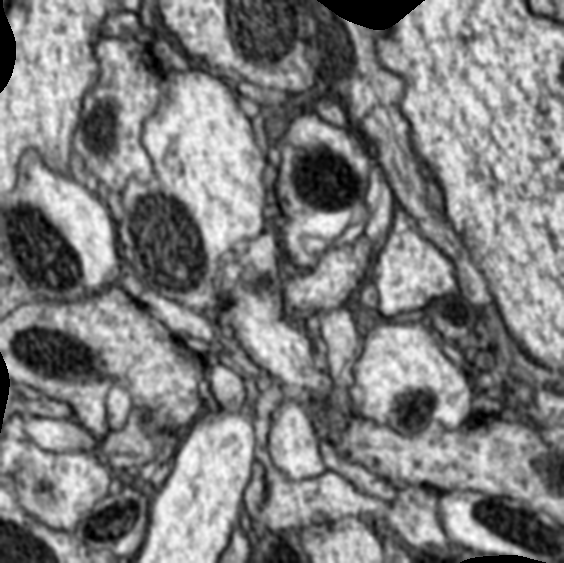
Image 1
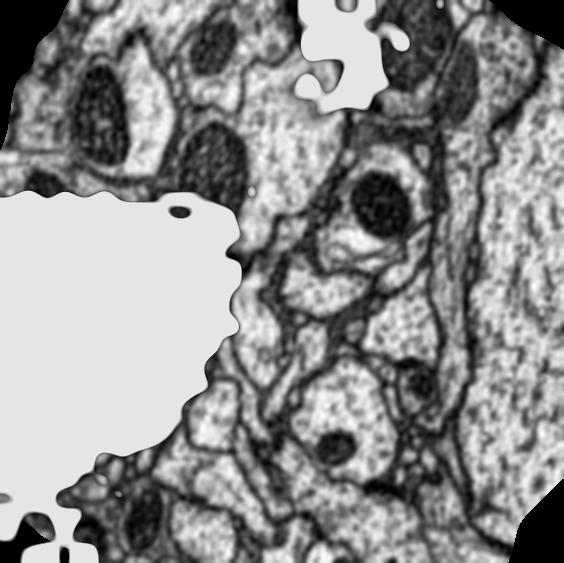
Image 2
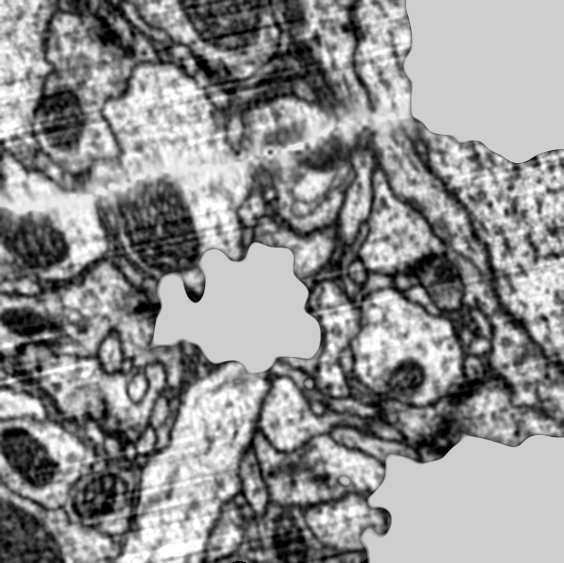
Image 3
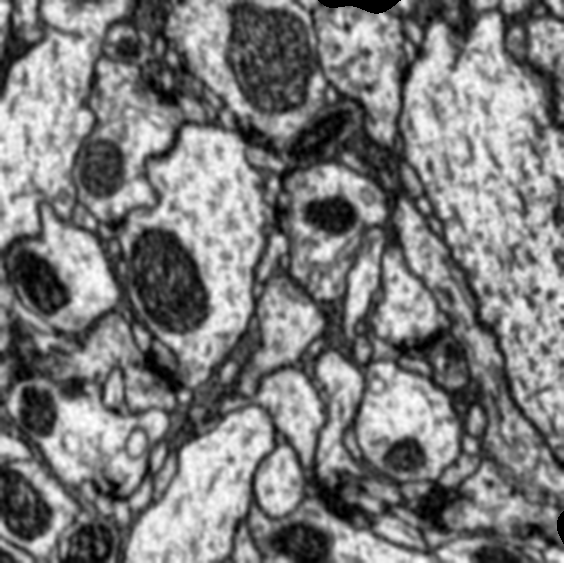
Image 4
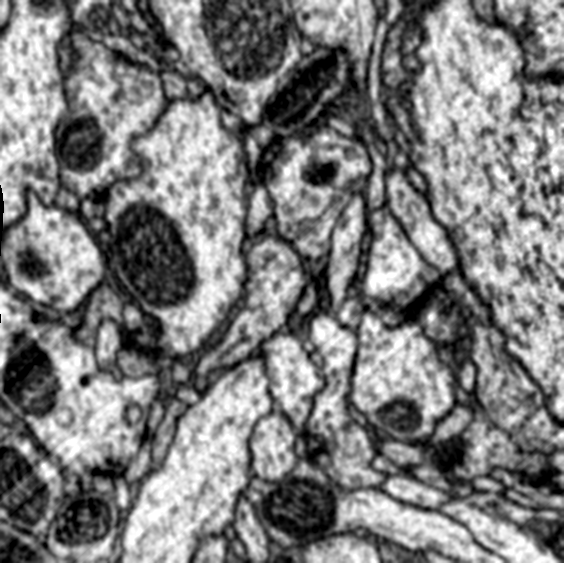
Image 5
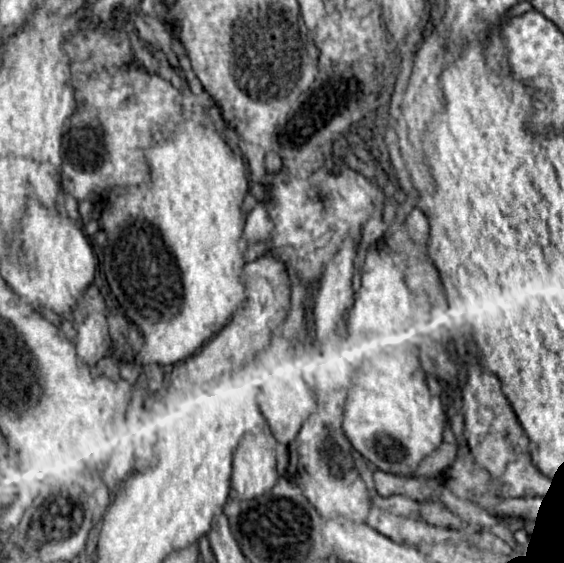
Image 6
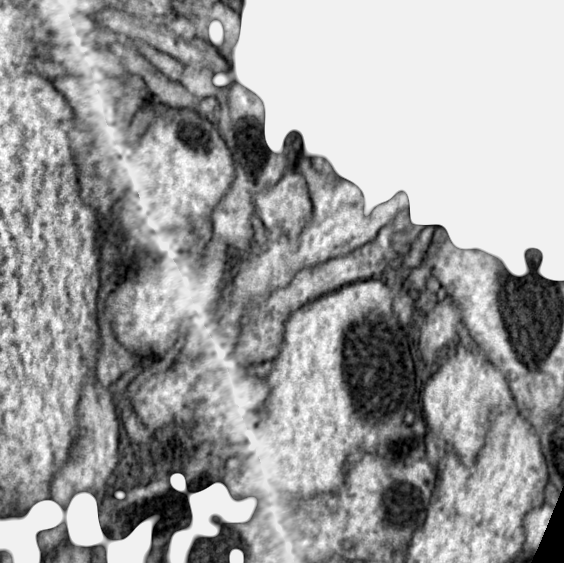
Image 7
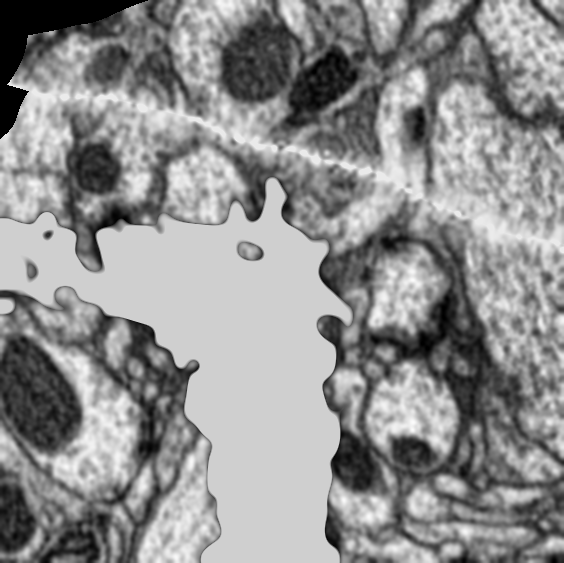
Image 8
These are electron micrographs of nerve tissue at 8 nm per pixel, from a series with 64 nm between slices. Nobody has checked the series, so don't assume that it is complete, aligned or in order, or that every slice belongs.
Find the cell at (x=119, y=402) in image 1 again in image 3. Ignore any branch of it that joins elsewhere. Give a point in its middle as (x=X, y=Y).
(x=111, y=355)

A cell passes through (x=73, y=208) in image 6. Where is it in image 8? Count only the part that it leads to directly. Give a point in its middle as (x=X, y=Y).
(x=84, y=241)

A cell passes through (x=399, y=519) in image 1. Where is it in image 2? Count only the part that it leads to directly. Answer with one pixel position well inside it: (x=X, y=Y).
(x=285, y=562)

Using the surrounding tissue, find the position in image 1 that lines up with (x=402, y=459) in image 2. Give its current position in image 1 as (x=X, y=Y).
(x=478, y=386)

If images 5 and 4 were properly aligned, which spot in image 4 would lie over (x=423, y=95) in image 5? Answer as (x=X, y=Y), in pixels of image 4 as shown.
(x=448, y=143)

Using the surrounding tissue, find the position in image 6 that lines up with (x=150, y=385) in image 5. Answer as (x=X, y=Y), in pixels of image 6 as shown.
(x=126, y=392)

